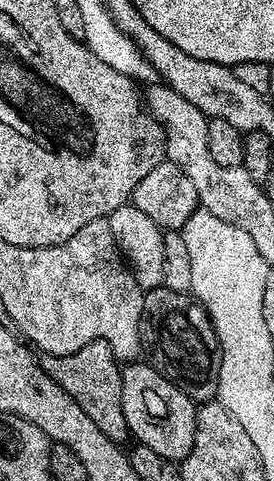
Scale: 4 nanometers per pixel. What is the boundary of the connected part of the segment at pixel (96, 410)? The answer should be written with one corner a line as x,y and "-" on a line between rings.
107,341
85,343
81,351
54,357
52,353
44,353
39,357
40,367
55,380
73,399
77,399
81,411
109,435
109,439
120,443
128,440
129,434
125,423
125,407
121,407
121,362
116,357

